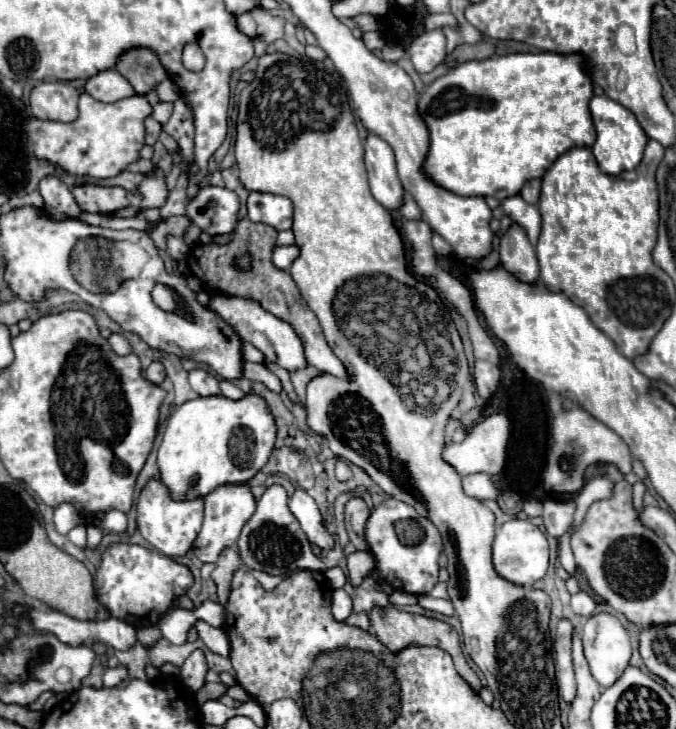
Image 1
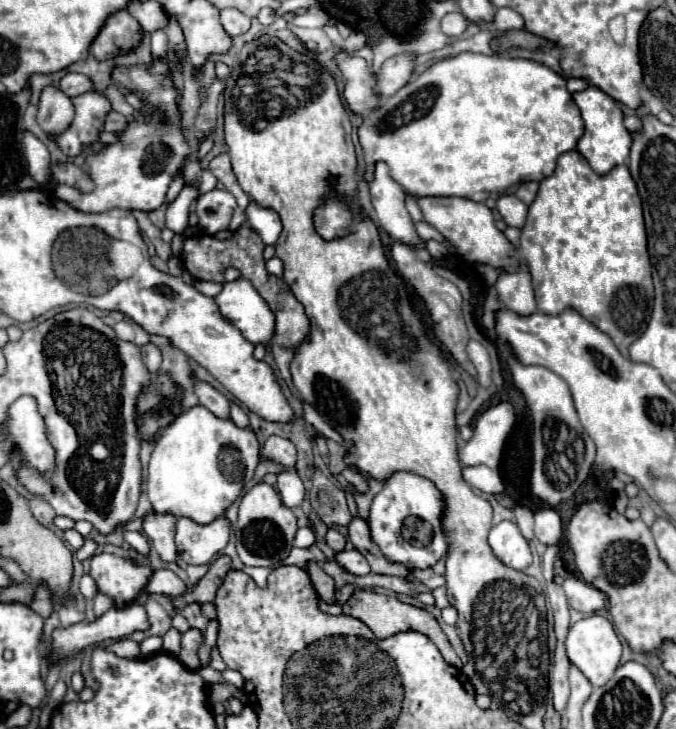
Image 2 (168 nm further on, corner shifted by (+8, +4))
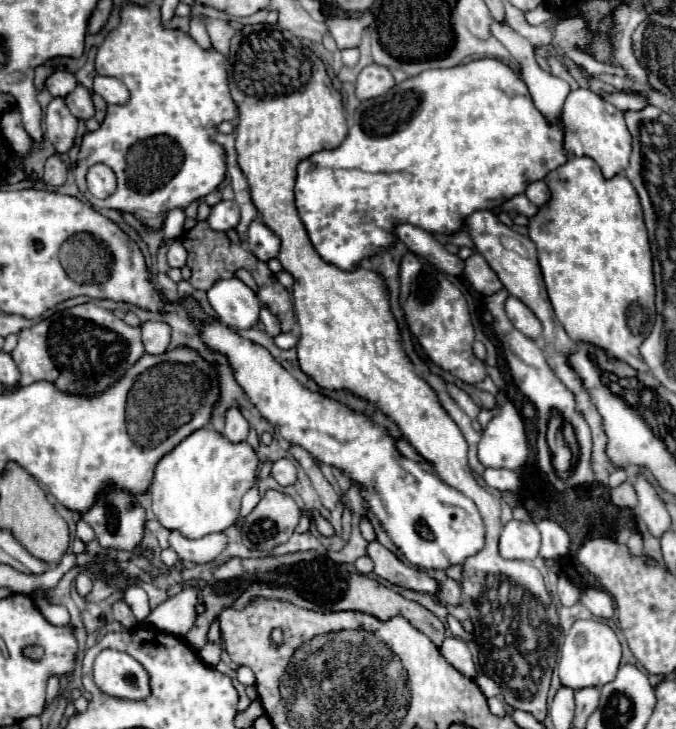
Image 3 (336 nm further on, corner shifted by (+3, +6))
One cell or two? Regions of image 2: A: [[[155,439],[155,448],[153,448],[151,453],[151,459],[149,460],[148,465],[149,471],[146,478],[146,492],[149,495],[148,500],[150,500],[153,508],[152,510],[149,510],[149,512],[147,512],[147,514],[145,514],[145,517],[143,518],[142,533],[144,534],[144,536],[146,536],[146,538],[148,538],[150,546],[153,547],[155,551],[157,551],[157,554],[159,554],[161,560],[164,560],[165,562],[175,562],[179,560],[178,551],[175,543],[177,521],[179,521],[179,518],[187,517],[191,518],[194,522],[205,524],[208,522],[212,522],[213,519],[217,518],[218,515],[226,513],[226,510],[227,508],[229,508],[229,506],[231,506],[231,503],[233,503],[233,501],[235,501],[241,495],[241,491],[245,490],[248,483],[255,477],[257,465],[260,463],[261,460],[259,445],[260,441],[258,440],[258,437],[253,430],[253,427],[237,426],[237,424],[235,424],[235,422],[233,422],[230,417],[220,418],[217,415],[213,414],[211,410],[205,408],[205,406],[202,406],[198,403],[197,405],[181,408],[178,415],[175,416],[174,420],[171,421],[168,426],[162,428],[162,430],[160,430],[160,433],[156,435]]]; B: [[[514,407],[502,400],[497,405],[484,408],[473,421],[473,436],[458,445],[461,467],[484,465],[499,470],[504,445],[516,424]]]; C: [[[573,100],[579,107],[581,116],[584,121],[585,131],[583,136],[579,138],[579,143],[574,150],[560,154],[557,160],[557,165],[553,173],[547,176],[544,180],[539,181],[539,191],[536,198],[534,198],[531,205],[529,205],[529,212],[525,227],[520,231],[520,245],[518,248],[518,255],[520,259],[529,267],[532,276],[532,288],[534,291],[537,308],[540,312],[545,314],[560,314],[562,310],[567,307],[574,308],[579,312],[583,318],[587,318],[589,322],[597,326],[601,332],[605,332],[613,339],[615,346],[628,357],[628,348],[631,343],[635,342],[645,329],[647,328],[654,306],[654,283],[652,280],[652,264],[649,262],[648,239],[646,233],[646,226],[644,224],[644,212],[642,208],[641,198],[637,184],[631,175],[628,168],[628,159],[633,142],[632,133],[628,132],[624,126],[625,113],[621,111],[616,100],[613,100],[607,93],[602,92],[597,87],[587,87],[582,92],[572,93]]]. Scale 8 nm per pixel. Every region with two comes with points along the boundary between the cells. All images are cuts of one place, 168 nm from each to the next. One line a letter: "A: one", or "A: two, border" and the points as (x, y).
A: two, border (152, 510), (170, 512), (178, 518)
B: one
C: two, border (575, 149), (588, 165), (599, 174), (606, 173), (615, 165), (626, 164)

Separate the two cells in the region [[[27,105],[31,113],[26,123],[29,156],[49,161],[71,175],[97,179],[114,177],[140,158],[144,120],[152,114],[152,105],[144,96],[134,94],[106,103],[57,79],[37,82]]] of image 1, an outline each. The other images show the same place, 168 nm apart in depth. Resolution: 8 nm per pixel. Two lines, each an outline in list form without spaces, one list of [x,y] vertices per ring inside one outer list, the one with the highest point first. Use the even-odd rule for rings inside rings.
[[[40,81],[32,88],[27,105],[32,117],[72,123],[78,117],[80,93],[68,81]]]
[[[82,90],[78,99],[78,117],[72,123],[30,117],[26,123],[29,156],[53,163],[71,175],[97,179],[110,178],[139,159],[144,146],[144,120],[152,114],[152,105],[144,96],[134,94],[117,102],[101,102]]]

